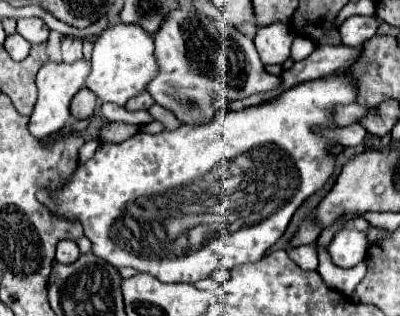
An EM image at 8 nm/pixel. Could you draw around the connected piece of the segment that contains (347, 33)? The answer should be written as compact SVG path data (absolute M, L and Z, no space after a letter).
M348 17L340 25L342 43L348 47L362 47L364 41L374 37L378 31L378 19L376 17Z

